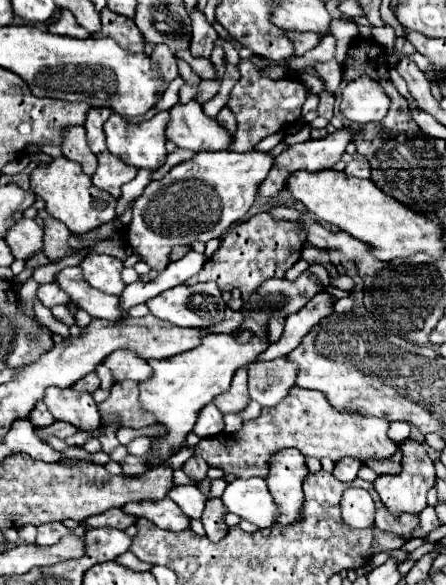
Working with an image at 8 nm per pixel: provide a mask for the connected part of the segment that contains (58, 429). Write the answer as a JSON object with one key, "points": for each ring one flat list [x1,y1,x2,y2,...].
{"points":[[54,422,54,424,50,424,48,428,36,428,36,434,54,434,54,436,58,436,58,438,68,438,68,436,72,436,72,434,76,434,78,430,74,428,74,426,70,426,70,424,64,424,64,422]]}

